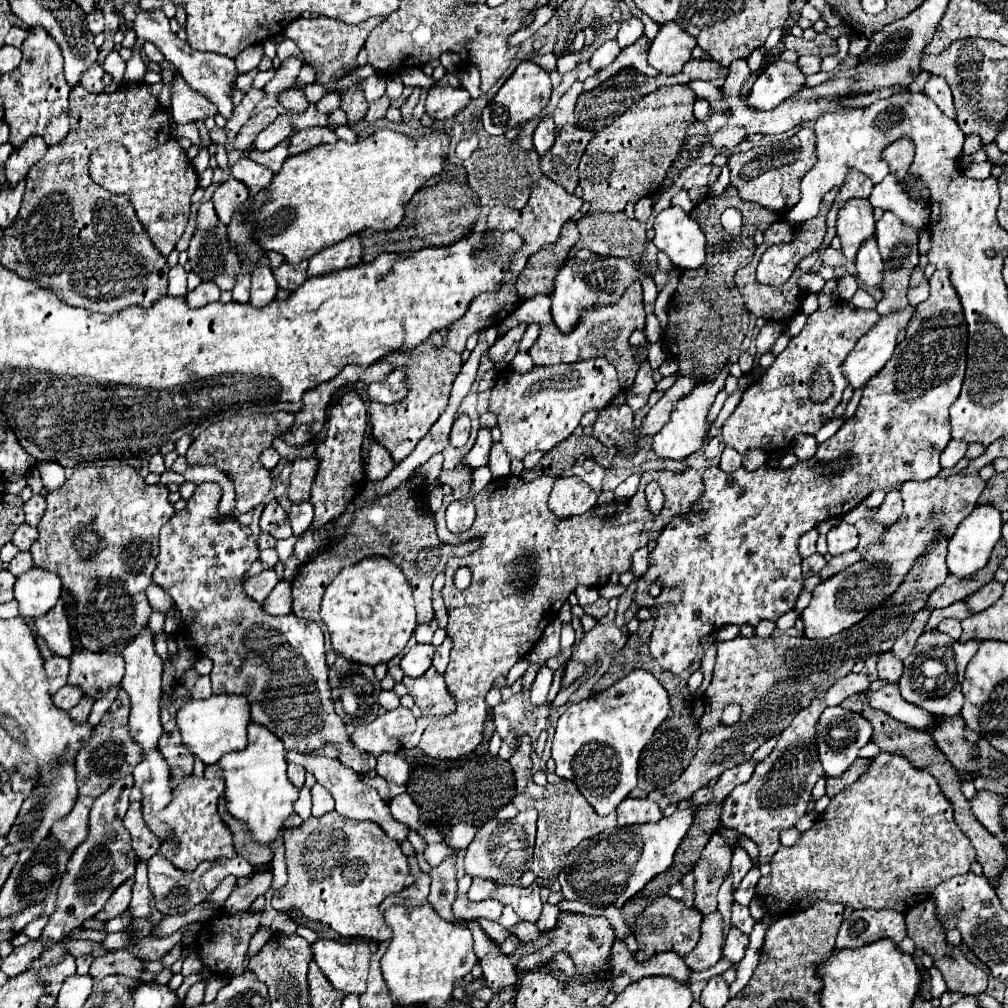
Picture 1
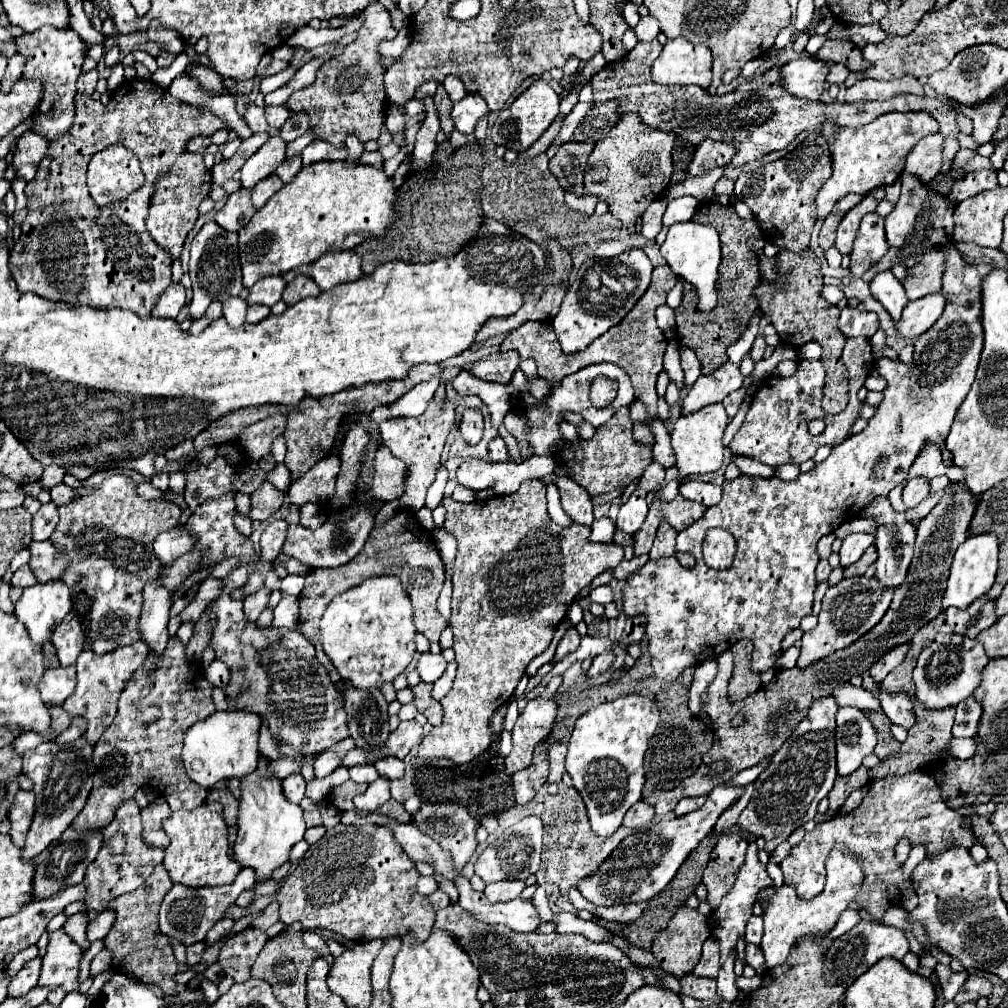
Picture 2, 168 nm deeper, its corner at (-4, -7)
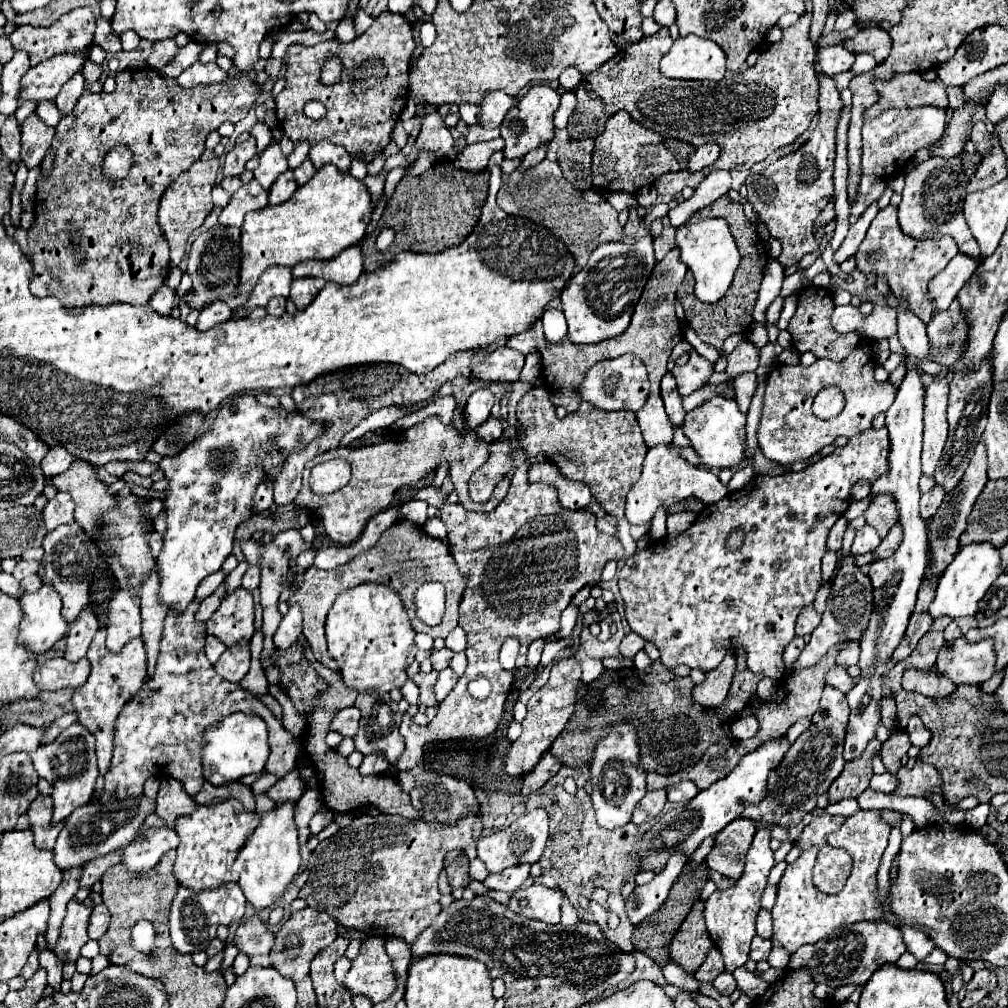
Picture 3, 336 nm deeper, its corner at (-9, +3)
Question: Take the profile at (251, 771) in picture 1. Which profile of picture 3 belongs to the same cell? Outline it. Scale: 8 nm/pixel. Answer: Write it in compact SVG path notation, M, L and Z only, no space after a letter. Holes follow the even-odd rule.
M284 802L278 804L276 810L266 812L262 816L260 826L254 830L254 834L248 838L246 846L240 850L234 870L240 874L240 888L246 894L246 900L256 908L264 910L270 908L276 900L284 896L288 886L292 884L294 876L298 874L300 868L300 844L298 844L298 830L294 824L294 802Z

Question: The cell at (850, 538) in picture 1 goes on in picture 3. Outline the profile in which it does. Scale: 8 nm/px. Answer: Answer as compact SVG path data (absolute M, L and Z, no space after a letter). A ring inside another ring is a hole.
M864 526L856 532L856 538L854 538L854 544L852 544L852 554L868 554L868 552L874 552L880 544L880 536L878 532L872 528L872 526Z

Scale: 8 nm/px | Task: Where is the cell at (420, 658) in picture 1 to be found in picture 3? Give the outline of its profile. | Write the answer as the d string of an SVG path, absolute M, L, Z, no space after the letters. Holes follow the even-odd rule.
M442 648L442 650L432 650L430 660L432 660L434 670L438 670L438 672L440 672L440 670L448 668L448 664L450 664L452 656L454 656L454 652L452 652L452 650L448 650L448 648Z

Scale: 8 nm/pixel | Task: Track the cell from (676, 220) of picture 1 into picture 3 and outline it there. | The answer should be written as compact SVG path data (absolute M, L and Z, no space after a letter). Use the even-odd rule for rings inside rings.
M708 218L696 224L686 224L676 228L676 246L680 248L680 260L692 270L696 280L696 298L702 302L718 302L730 288L734 274L740 264L738 246L728 230L728 222L724 218Z

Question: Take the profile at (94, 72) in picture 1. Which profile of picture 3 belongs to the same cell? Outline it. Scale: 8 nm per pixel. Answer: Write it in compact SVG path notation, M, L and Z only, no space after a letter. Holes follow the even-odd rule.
M88 60L88 64L82 68L82 76L84 76L86 84L90 84L90 82L98 82L100 74L102 74L102 66L100 66L100 64L94 64L92 60Z

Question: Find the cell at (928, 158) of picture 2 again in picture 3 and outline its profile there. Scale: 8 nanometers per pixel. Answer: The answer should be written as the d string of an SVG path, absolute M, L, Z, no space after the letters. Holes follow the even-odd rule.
M974 102L974 104L962 104L956 112L954 112L954 118L950 122L950 126L946 128L944 132L944 138L942 138L942 144L934 148L934 156L942 156L942 158L952 158L952 156L958 156L962 150L964 150L964 144L966 144L966 132L970 128L970 120L976 112L976 108L982 106L980 102Z

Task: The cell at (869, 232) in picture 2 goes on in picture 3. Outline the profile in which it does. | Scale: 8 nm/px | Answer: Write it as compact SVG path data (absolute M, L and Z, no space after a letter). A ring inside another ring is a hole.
M886 206L878 212L870 230L856 252L856 268L864 274L874 272L876 276L886 276L890 284L890 294L898 300L904 300L916 316L928 326L934 316L934 304L928 298L930 280L946 268L946 264L958 254L958 246L954 238L932 238L932 240L914 240L906 236L898 226L898 212L894 206Z

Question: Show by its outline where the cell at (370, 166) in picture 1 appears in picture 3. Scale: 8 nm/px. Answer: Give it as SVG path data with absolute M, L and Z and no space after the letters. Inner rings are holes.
M328 164L316 172L316 176L298 188L298 192L280 206L266 206L258 212L248 212L242 224L242 256L240 256L240 284L238 294L248 294L256 286L260 274L270 266L294 268L298 262L306 260L332 260L342 250L358 244L364 238L364 230L372 216L372 200L366 186L350 174L342 174L336 166Z

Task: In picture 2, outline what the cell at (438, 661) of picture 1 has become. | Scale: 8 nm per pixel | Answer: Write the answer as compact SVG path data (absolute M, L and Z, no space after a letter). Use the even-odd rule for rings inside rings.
M449 662L447 668L445 668L445 672L443 672L443 676L433 684L431 696L433 696L435 700L441 700L441 698L451 690L453 678L455 678L455 670L457 670L457 664L455 664L455 662Z

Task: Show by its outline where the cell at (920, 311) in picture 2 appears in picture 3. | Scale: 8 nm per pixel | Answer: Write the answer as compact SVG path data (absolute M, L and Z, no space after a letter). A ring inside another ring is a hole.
M962 252L950 260L950 264L930 282L930 296L936 304L936 312L946 310L958 296L960 288L970 280L970 276L980 266L980 256L964 256Z

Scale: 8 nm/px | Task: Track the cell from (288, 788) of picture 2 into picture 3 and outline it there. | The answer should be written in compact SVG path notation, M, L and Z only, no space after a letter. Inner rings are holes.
M292 770L284 780L278 780L268 792L266 796L274 802L288 802L288 800L298 800L304 792L304 782L298 774L298 770Z

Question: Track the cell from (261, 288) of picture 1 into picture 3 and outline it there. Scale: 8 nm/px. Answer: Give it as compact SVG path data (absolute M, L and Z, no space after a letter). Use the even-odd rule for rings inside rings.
M270 266L258 280L256 288L252 290L250 298L246 304L236 308L232 312L232 318L244 318L252 308L266 306L270 298L274 296L288 296L290 294L290 284L292 284L292 272L290 268L280 268L280 266Z

